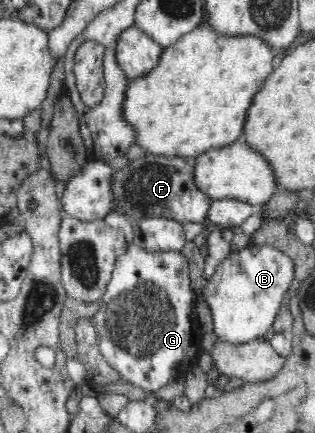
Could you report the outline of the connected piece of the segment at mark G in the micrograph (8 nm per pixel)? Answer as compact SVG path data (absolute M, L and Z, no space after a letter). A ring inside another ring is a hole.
M132 242L122 258L118 258L94 320L99 352L124 382L155 393L197 366L203 351L200 343L203 333L196 312L196 294L190 286L188 274L188 259L181 251L147 252Z

